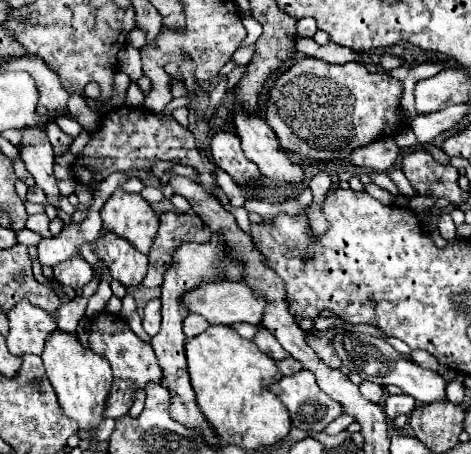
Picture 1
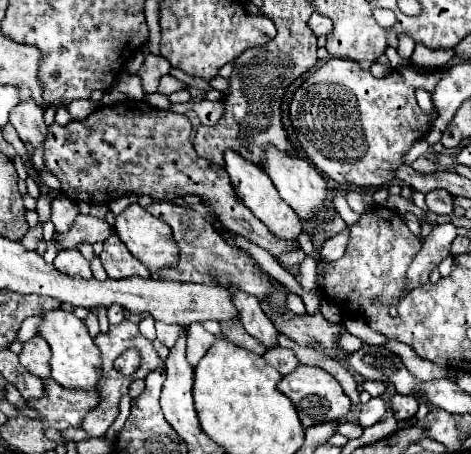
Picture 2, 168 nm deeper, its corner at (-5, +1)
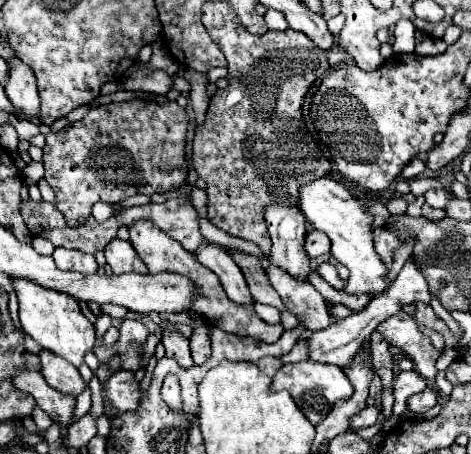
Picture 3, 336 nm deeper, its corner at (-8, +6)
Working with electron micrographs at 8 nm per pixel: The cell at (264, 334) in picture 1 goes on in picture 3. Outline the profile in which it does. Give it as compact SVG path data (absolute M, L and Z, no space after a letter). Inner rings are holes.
M202 244L194 254L200 264L204 264L208 270L212 270L220 278L220 282L232 302L236 302L240 306L248 306L250 310L254 308L252 306L254 300L248 294L244 276L240 274L240 268L232 262L232 258L228 258L228 252L224 248L220 248L218 244L210 244L210 246Z

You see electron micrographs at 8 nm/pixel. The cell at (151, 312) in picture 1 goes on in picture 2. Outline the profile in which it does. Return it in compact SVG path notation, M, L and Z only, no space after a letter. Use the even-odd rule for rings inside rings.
M155 321L155 329L157 329L157 339L165 347L173 347L173 343L177 341L177 335L181 333L179 325L169 325L169 323L163 323L163 321Z

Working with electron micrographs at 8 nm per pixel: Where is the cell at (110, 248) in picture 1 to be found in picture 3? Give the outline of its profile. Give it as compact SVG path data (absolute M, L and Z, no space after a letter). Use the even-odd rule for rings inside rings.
M120 238L112 240L104 248L104 256L108 266L112 268L114 274L126 274L126 272L136 272L136 274L146 274L146 264L140 260L136 250L132 248L130 242L124 242Z

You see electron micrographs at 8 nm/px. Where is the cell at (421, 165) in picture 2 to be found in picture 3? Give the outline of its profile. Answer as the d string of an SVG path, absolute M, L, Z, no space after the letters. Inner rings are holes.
M412 158L412 162L408 162L406 166L404 166L404 170L400 172L400 176L404 178L404 180L414 180L416 176L420 176L422 172L424 172L424 162L420 160L420 158Z

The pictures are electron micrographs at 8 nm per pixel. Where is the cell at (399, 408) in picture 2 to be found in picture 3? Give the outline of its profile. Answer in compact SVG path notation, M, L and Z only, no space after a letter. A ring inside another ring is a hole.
M426 388L426 390L414 394L414 396L408 400L410 410L416 412L416 414L424 414L424 412L428 412L430 408L434 408L436 404L438 404L438 396L436 396L436 392L434 392L432 388Z

